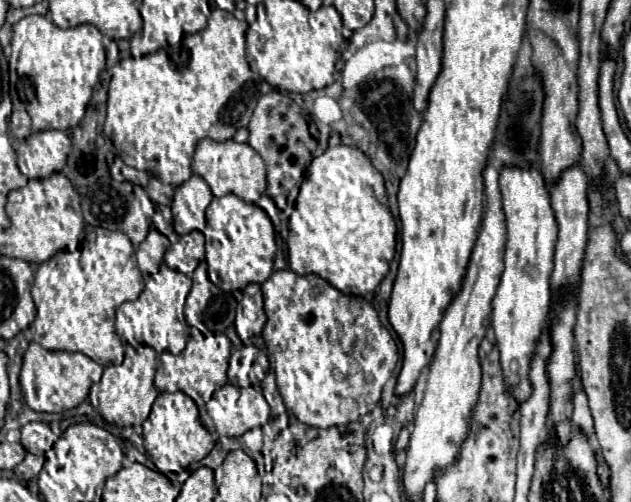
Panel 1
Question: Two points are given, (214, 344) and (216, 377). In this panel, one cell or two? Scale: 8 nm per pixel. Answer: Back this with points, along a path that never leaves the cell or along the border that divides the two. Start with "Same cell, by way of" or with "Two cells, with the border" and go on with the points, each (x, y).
Same cell, by way of (209, 364)

